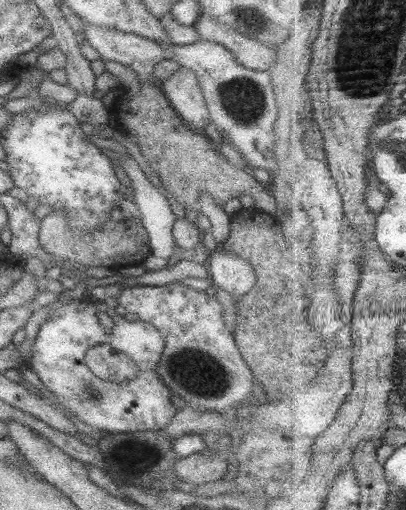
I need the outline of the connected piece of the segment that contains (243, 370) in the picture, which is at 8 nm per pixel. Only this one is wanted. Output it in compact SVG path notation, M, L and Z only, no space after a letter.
M181 282L157 286L134 284L132 287L114 283L93 287L92 295L96 301L103 301L109 296L117 297L118 305L123 306L128 313L137 313L139 320L153 325L164 336L166 347L155 370L172 394L179 395L188 405L203 410L214 409L222 414L249 397L253 389L251 369L245 365L241 353L237 351L237 345L233 341L234 335L223 322L221 303L215 296L209 296L205 291L191 289Z

